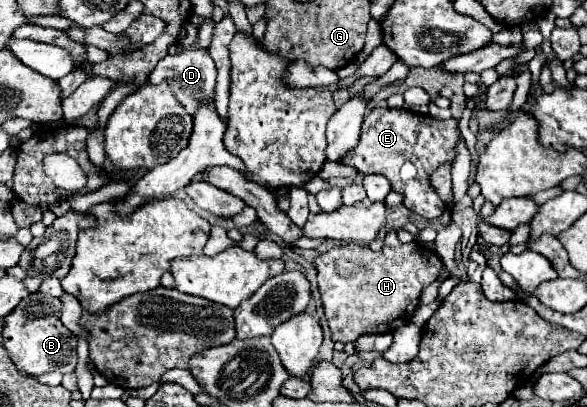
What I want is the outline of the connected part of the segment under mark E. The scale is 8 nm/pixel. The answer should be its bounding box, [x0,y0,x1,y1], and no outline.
[341,107,459,219]

